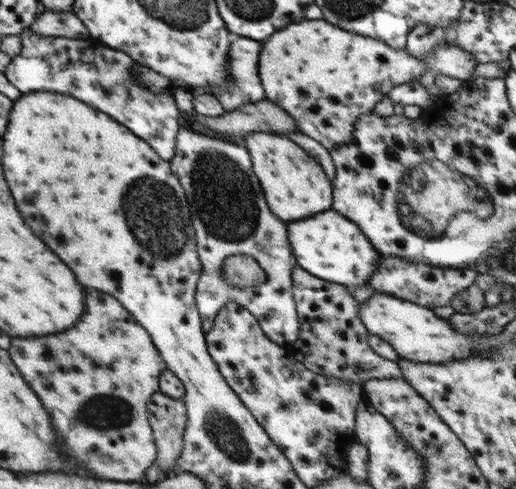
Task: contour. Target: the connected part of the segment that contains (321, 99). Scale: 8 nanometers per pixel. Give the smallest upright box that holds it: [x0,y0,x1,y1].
[259,19,478,151]

